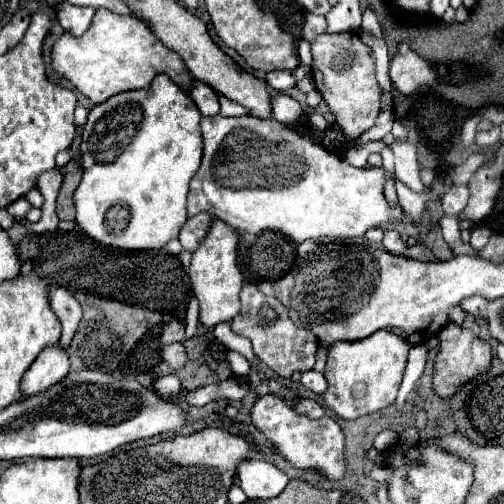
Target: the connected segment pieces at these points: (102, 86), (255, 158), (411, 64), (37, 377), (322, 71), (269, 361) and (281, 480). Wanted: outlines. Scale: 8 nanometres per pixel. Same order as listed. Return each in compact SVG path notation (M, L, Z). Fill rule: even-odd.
M97 9L91 27L81 37L63 33L55 41L53 69L61 77L67 77L75 91L87 95L93 103L103 103L117 93L145 89L159 73L169 75L185 93L189 93L195 83L183 59L159 43L147 23L131 15L117 15L109 9Z
M217 115L217 117L203 117L201 119L201 131L203 131L203 161L201 161L201 167L199 167L197 175L191 181L191 191L189 191L189 197L187 197L187 213L189 213L189 217L205 211L205 213L211 213L217 219L225 221L227 225L239 227L239 229L243 229L247 233L261 233L261 231L271 229L271 231L279 231L279 233L287 235L295 243L303 243L307 239L319 239L319 237L329 237L329 239L361 237L371 227L383 227L383 225L393 223L393 221L403 221L403 217L405 217L403 209L399 205L397 207L389 207L389 203L387 203L387 199L383 195L385 171L381 167L367 167L367 169L353 167L353 165L341 161L339 157L329 155L319 145L313 145L309 139L303 139L293 129L289 129L289 127L277 123L277 121L263 123L263 119L255 119L255 117L249 117L249 115L243 115L243 117Z
M399 45L399 51L390 62L390 77L395 87L405 93L417 93L421 87L435 85L435 73L431 65L407 45Z
M59 343L45 347L43 355L35 359L27 375L23 377L23 397L31 397L59 383L59 379L63 379L63 375L69 373L69 367L71 367L71 361L69 361L67 349L63 349Z
M357 33L319 35L313 43L313 79L323 95L323 101L337 115L337 125L349 139L357 139L363 131L375 125L381 111L381 87L375 79L375 65L371 49L359 39Z
M245 283L241 291L241 311L237 317L231 321L231 329L235 329L237 335L247 337L253 343L253 351L263 361L269 369L273 369L279 377L291 377L295 371L311 371L315 363L315 353L317 353L317 337L307 331L297 327L289 315L287 307L275 299L267 297L259 291L257 285Z
M241 461L239 485L249 499L273 499L289 483L289 477L267 461Z

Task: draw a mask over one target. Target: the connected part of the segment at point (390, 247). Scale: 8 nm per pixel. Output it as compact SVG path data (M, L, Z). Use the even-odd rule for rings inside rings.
M393 229L385 231L383 247L385 247L385 251L389 251L389 253L393 253L393 255L401 255L401 257L407 257L407 255L405 255L405 253L407 253L407 245L401 241L399 233L397 233L397 231L393 231Z

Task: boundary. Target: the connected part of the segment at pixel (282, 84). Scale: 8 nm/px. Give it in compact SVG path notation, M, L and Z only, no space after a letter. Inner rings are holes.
M269 71L265 79L267 79L267 83L269 83L273 89L277 89L277 91L285 91L285 89L295 87L293 71Z

